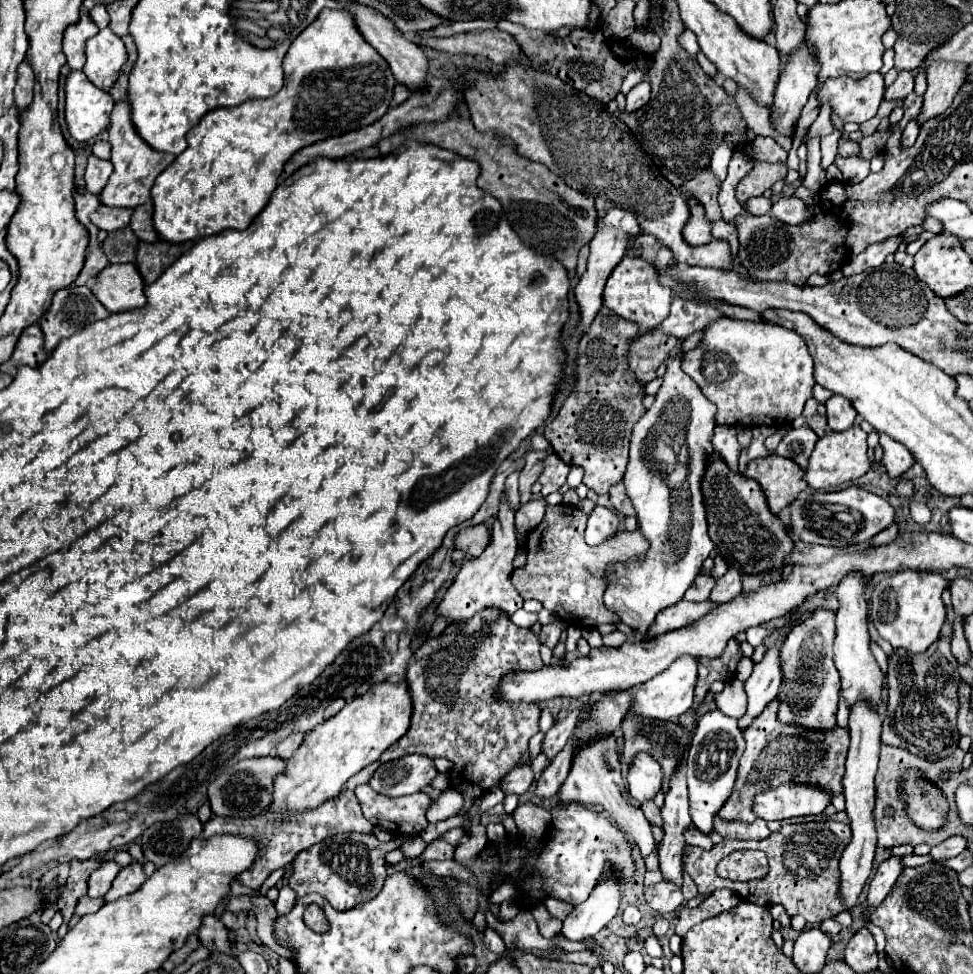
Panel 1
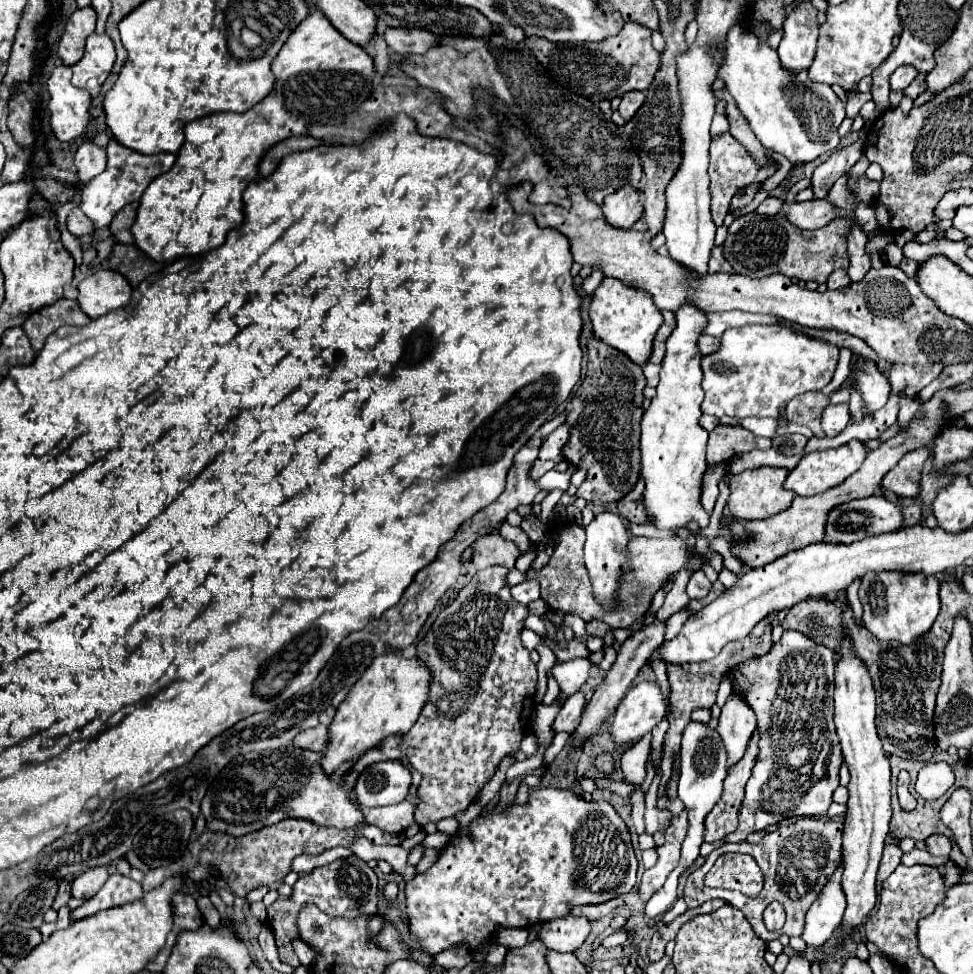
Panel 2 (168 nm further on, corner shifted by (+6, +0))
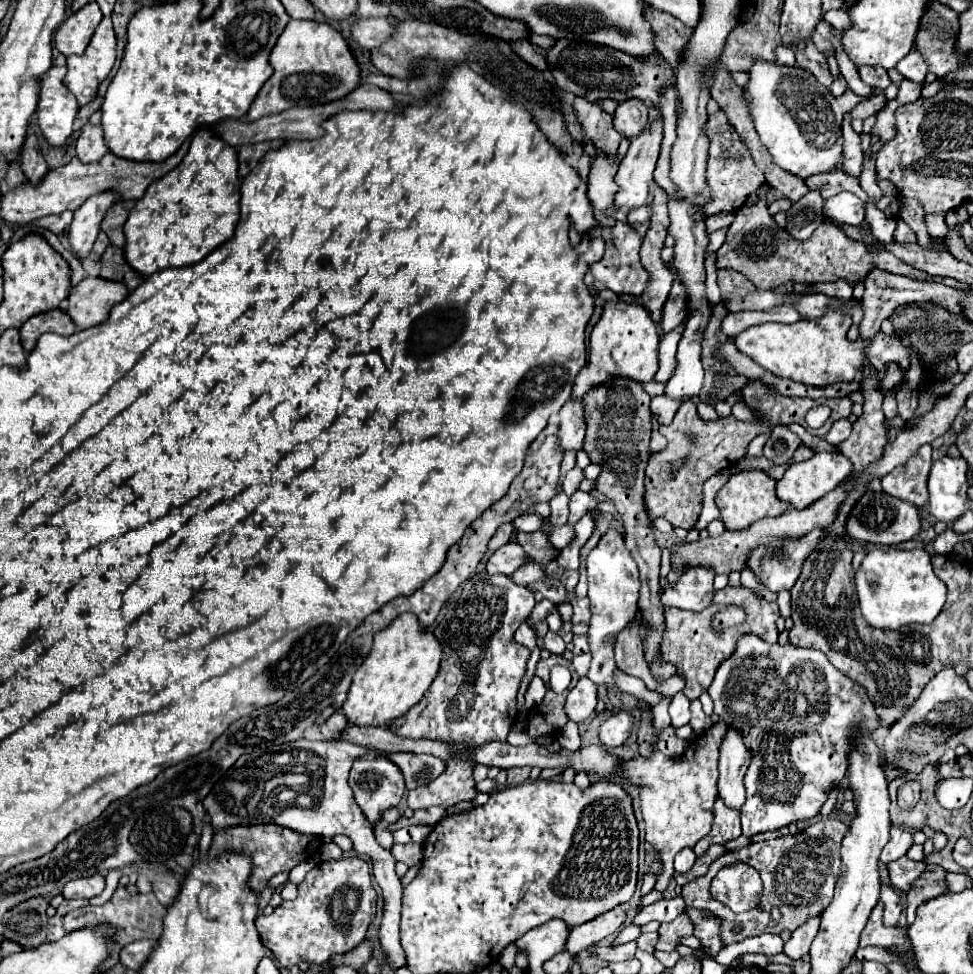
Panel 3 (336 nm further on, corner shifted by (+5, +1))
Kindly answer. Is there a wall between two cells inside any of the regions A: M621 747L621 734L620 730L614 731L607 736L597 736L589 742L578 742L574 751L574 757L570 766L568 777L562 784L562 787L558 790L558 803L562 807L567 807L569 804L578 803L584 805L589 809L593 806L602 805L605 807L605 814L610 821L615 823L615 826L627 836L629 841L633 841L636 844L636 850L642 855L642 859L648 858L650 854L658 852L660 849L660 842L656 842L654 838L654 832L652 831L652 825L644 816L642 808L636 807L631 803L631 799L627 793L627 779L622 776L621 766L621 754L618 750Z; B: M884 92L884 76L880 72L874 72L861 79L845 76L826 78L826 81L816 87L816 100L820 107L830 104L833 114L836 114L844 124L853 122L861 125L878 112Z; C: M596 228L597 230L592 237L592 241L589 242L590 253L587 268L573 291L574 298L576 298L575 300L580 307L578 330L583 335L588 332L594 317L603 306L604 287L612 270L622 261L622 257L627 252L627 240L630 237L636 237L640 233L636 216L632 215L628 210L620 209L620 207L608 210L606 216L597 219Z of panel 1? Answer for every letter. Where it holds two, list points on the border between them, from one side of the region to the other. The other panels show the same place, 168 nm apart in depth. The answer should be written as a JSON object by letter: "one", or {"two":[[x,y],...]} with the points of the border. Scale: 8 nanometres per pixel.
{"A":"one","B":"one","C":"one"}

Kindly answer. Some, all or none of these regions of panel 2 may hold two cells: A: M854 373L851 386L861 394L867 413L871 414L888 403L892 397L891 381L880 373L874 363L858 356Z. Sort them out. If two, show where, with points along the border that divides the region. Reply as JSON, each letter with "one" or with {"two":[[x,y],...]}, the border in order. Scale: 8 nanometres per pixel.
{"A":"one"}

